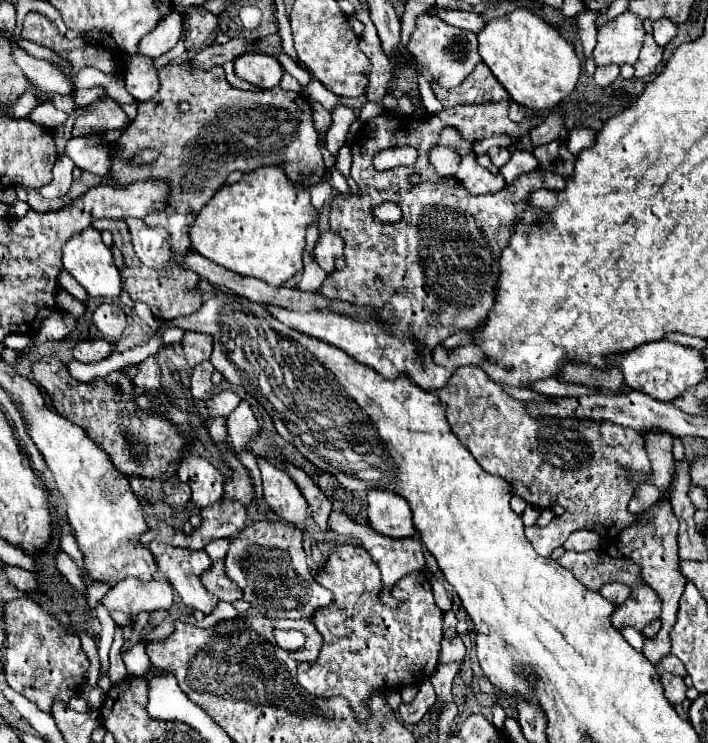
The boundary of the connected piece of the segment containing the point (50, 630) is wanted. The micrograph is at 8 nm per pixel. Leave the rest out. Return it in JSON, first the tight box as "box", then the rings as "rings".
{"box":[4,597,88,713],"rings":[[[28,597],[6,601],[4,617],[4,675],[8,685],[46,713],[50,713],[50,707],[56,699],[68,701],[70,697],[80,695],[88,659],[80,647],[78,635],[70,635],[48,611],[44,611],[36,601]]]}

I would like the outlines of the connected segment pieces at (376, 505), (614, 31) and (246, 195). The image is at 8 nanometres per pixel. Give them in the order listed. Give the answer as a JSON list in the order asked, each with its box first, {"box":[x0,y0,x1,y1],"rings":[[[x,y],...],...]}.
[{"box":[368,491,418,537],"rings":[[[368,491],[368,521],[378,533],[388,537],[418,535],[408,501],[390,491]]]},{"box":[594,13,644,67],"rings":[[[622,13],[616,19],[604,23],[598,27],[598,43],[594,49],[594,63],[596,67],[606,67],[606,65],[634,65],[644,41],[644,27],[642,21],[638,21],[638,17],[634,17],[634,13]]]},{"box":[190,167,318,285],"rings":[[[264,167],[254,169],[254,173],[246,173],[230,187],[218,189],[218,193],[208,201],[206,209],[198,213],[194,225],[190,227],[190,239],[194,251],[222,267],[238,275],[256,277],[268,285],[282,285],[304,269],[304,233],[312,221],[318,221],[318,211],[310,203],[308,187],[294,183],[282,167]]]}]

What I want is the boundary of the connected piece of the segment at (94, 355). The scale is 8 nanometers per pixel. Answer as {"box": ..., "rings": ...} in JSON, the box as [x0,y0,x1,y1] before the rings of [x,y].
{"box":[74,337,112,363],"rings":[[[102,337],[82,341],[82,343],[78,343],[78,347],[74,347],[74,357],[82,363],[104,361],[110,353],[112,353],[112,345]]]}

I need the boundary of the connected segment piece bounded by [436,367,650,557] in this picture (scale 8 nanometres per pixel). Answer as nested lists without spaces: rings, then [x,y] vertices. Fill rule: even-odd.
[[[462,367],[462,369],[456,369],[456,371],[452,373],[452,377],[448,379],[446,387],[438,389],[436,393],[438,393],[440,401],[442,401],[442,403],[446,405],[446,409],[448,409],[446,417],[448,417],[448,421],[450,421],[450,425],[452,425],[452,431],[454,431],[454,433],[458,435],[458,439],[468,447],[468,451],[470,451],[470,453],[474,455],[474,459],[482,465],[484,471],[506,479],[506,481],[512,485],[512,491],[514,491],[518,497],[522,497],[524,501],[532,503],[532,505],[562,505],[562,507],[566,509],[566,513],[554,518],[554,521],[552,521],[548,527],[532,527],[532,529],[526,529],[526,537],[528,537],[528,541],[532,543],[532,547],[536,549],[538,555],[550,557],[550,553],[552,553],[556,547],[562,547],[562,545],[564,545],[568,535],[576,529],[574,525],[584,525],[584,523],[586,523],[586,527],[592,529],[592,531],[596,531],[596,533],[600,533],[600,537],[604,537],[604,539],[616,539],[616,535],[618,535],[624,527],[628,527],[628,525],[632,525],[632,523],[636,521],[636,515],[628,513],[628,501],[632,499],[634,489],[628,485],[628,479],[626,479],[622,467],[630,467],[630,469],[634,469],[634,471],[650,471],[650,461],[648,461],[646,451],[644,451],[644,439],[642,439],[642,435],[640,435],[638,431],[634,431],[634,429],[630,429],[630,427],[622,427],[622,425],[614,425],[614,423],[610,423],[610,421],[592,421],[592,419],[546,419],[546,421],[536,421],[536,419],[528,417],[528,413],[526,413],[526,409],[524,409],[524,403],[512,399],[512,397],[506,395],[496,383],[492,383],[492,381],[486,377],[486,373],[484,373],[482,367]]]

